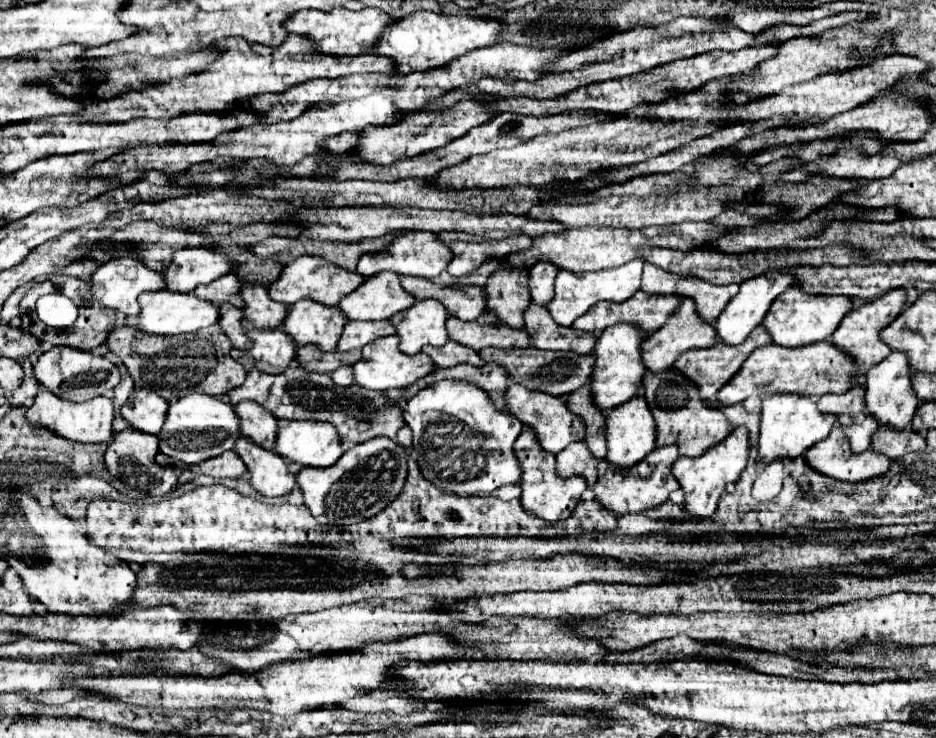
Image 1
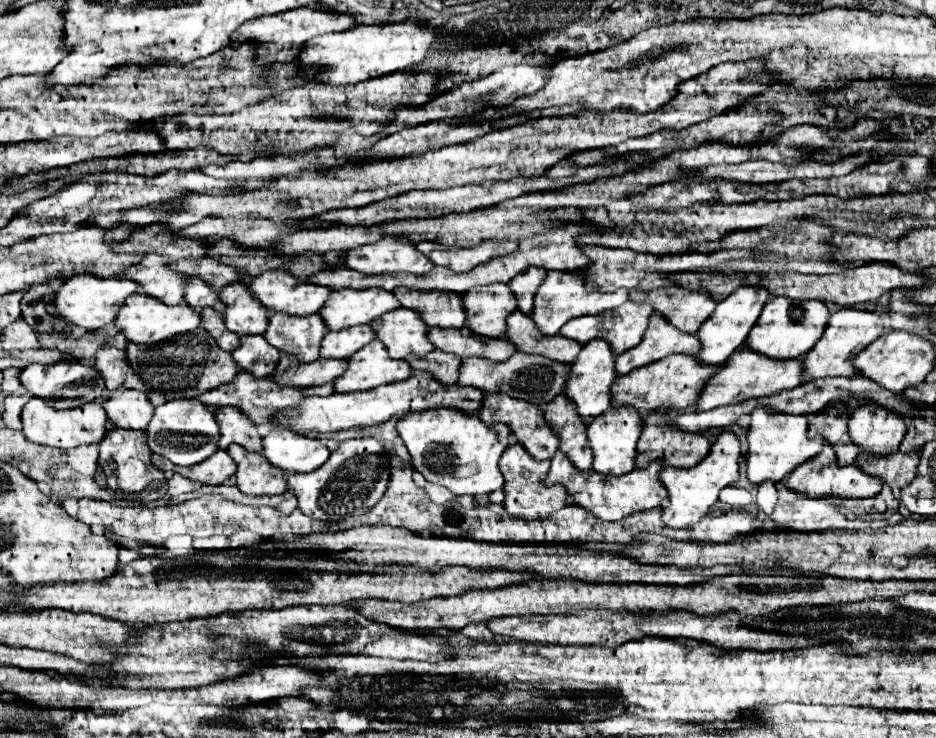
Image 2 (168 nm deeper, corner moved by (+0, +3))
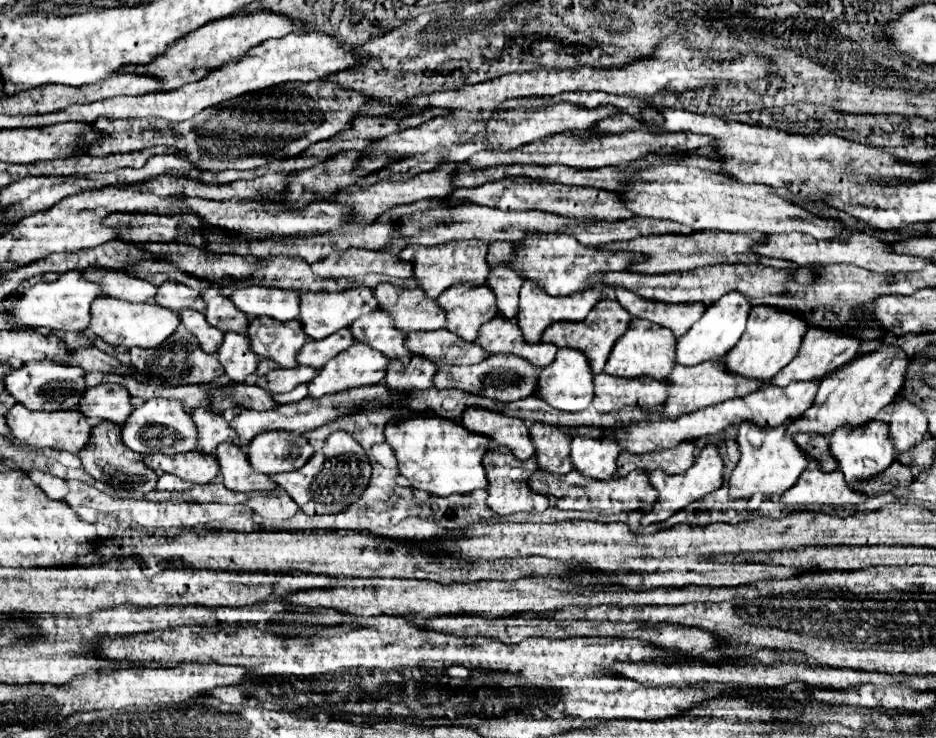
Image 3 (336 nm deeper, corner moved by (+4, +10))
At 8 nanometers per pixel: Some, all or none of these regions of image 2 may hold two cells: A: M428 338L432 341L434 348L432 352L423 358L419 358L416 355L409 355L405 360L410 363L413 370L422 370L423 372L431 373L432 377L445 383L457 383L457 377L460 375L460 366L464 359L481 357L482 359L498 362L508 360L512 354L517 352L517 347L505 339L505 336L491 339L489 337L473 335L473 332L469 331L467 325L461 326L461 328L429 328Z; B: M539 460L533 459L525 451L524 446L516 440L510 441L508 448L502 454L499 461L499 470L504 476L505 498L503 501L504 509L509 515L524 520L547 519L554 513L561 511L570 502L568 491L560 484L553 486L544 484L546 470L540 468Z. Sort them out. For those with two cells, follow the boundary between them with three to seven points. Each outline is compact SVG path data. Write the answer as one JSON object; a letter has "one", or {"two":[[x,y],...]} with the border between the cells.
{"A":{"two":[[434,349],[439,348],[444,351],[451,351],[462,361]]},"B":"one"}

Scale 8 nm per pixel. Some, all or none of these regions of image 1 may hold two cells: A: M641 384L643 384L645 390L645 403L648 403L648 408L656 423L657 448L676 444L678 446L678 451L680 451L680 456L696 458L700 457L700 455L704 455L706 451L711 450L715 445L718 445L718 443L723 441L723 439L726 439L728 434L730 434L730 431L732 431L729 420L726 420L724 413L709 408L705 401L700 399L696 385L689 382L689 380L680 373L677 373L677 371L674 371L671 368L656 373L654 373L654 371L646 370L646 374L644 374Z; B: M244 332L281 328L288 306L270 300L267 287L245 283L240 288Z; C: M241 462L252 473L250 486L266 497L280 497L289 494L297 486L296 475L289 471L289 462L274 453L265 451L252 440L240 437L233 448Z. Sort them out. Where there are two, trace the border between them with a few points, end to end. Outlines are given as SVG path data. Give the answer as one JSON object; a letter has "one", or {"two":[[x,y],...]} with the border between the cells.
{"A":"one","B":"one","C":"one"}

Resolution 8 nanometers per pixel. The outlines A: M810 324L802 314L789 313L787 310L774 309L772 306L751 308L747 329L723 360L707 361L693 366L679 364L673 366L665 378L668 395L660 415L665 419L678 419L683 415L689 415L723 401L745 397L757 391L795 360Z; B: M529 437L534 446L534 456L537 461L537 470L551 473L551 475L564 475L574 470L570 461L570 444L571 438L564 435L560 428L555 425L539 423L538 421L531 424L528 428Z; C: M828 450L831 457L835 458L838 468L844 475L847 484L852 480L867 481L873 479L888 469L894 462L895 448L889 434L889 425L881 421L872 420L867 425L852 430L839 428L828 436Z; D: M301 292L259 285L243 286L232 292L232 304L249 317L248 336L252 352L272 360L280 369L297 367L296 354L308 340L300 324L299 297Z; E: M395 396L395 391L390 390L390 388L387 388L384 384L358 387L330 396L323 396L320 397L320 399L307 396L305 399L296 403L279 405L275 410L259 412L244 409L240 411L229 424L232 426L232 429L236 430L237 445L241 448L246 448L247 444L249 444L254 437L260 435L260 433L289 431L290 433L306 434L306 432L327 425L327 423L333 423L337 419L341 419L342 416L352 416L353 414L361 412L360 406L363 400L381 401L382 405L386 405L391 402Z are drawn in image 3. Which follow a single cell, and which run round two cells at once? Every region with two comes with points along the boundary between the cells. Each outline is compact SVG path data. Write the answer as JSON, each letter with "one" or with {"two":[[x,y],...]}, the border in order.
{"A":{"two":[[723,360],[722,364],[728,372],[759,380],[763,383]]},"B":"one","C":"one","D":{"two":[[249,320],[258,316],[268,316],[282,322],[292,319],[297,320]]},"E":"one"}

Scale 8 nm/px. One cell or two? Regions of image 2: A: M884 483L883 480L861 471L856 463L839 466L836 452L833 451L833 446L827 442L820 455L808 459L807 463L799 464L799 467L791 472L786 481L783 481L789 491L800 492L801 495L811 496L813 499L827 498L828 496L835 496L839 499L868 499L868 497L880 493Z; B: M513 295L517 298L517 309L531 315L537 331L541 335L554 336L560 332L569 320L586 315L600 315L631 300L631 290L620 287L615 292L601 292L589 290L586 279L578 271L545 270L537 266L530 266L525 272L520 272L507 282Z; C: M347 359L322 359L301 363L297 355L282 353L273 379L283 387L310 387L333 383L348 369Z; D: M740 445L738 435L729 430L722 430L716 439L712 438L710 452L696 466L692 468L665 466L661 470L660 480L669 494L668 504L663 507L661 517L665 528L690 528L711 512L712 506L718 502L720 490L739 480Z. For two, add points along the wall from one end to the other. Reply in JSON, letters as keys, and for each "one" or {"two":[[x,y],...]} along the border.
{"A":"one","B":{"two":[[548,271],[544,281],[536,289],[532,301],[531,314]]},"C":"one","D":"one"}

